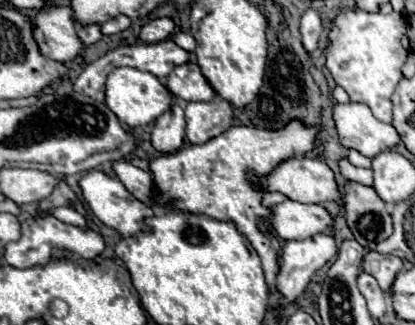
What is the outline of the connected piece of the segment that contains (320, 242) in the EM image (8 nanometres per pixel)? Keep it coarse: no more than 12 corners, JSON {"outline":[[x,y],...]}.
{"outline":[[324,233],[286,241],[276,273],[278,305],[294,305],[336,251]]}

